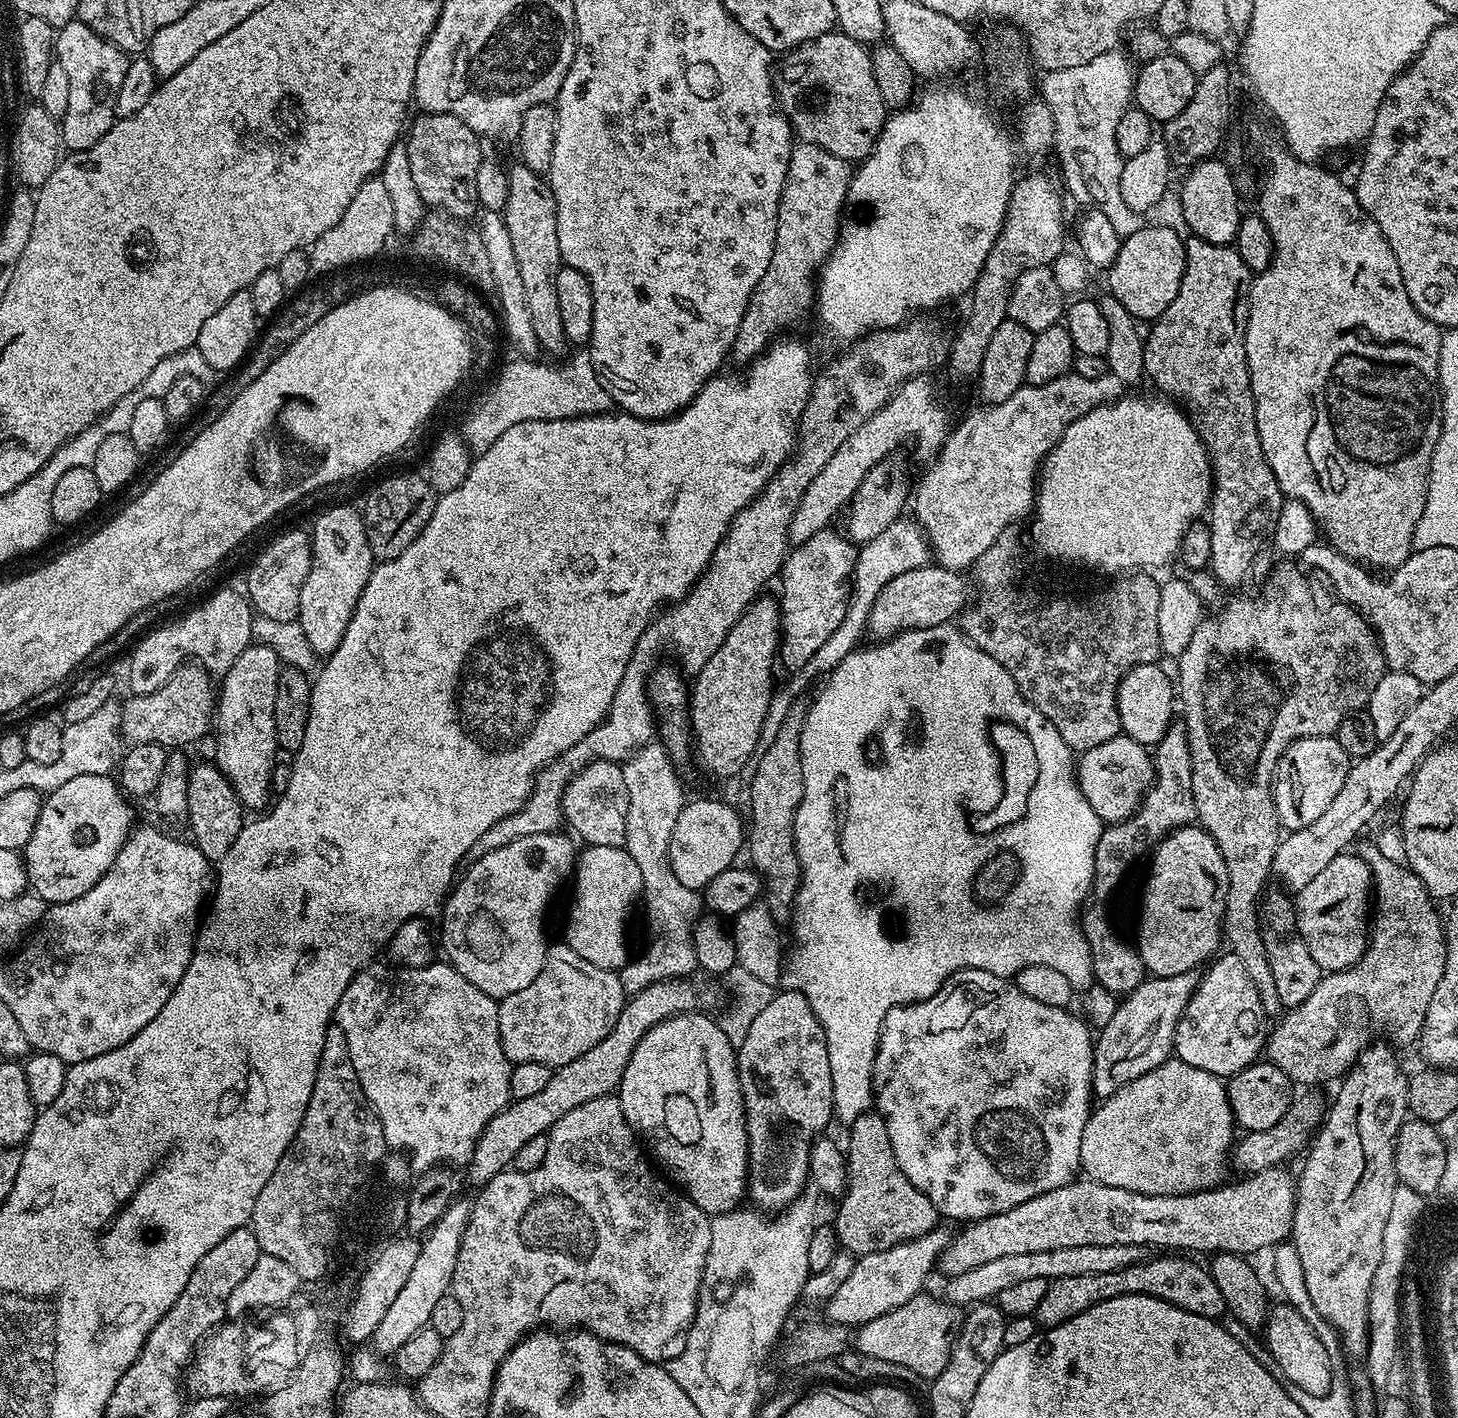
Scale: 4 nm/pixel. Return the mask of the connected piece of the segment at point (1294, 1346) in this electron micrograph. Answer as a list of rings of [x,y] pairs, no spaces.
[[[1281,1302],[1277,1308],[1275,1305],[1268,1313],[1267,1321],[1262,1329],[1265,1340],[1263,1343],[1266,1345],[1268,1353],[1272,1355],[1272,1364],[1287,1383],[1306,1390],[1306,1394],[1321,1396],[1332,1387],[1334,1373],[1332,1373],[1331,1366],[1328,1365],[1332,1356],[1328,1353],[1327,1346],[1320,1341],[1319,1334],[1312,1327],[1314,1327],[1313,1321],[1307,1320],[1291,1304]]]

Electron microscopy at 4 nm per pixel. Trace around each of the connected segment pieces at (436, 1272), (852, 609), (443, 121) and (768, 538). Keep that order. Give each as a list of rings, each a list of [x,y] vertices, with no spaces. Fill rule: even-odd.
[[[456,1198],[438,1218],[433,1228],[429,1228],[423,1239],[420,1240],[421,1253],[418,1254],[418,1262],[415,1263],[402,1290],[396,1295],[394,1302],[387,1307],[382,1322],[378,1323],[370,1339],[371,1351],[381,1358],[391,1357],[418,1330],[429,1327],[431,1314],[438,1298],[442,1298],[450,1292],[452,1279],[454,1278],[454,1266],[458,1262],[458,1250],[462,1246],[462,1234],[468,1225],[468,1219],[472,1213],[472,1200]]]
[[[901,518],[895,520],[878,538],[868,541],[859,549],[856,558],[856,570],[852,574],[852,595],[848,601],[846,618],[842,618],[842,626],[822,642],[819,650],[814,650],[814,655],[808,659],[804,665],[795,669],[792,676],[784,685],[777,687],[772,693],[772,701],[766,710],[766,718],[762,722],[762,730],[758,734],[757,753],[765,752],[774,742],[779,728],[782,726],[786,713],[790,711],[790,706],[794,706],[796,700],[801,699],[808,686],[815,680],[816,676],[823,677],[831,674],[842,661],[847,658],[849,652],[853,651],[861,643],[860,635],[865,635],[868,626],[868,615],[874,606],[874,600],[878,594],[882,594],[882,588],[886,586],[892,578],[898,578],[898,574],[906,574],[906,570],[918,570],[923,568],[930,560],[930,545],[927,536],[915,519]]]
[[[425,112],[417,115],[417,120],[411,121],[410,127],[406,132],[406,140],[408,136],[408,149],[406,155],[408,157],[408,172],[414,178],[414,186],[418,190],[418,194],[424,200],[425,205],[429,209],[439,209],[441,213],[448,217],[455,217],[457,220],[467,221],[472,216],[475,217],[478,212],[476,202],[476,191],[472,185],[472,172],[456,168],[456,164],[452,160],[472,160],[476,162],[481,159],[482,153],[476,143],[478,137],[474,130],[470,130],[470,126],[466,126],[466,122],[462,122],[462,118],[454,118],[454,114],[438,114],[437,112]]]
[[[875,332],[861,336],[849,348],[852,349],[842,353],[821,376],[819,373],[813,379],[812,396],[800,416],[794,455],[761,490],[760,495],[732,519],[728,533],[714,550],[708,569],[700,575],[695,586],[679,602],[673,603],[664,617],[661,615],[655,621],[654,630],[638,638],[634,654],[626,666],[626,674],[622,674],[622,682],[618,682],[618,690],[614,690],[614,702],[610,702],[606,719],[599,728],[586,734],[582,742],[562,753],[559,760],[552,761],[536,773],[532,792],[524,799],[520,811],[494,822],[494,826],[478,838],[474,849],[476,856],[510,846],[510,842],[518,842],[530,834],[557,831],[562,824],[560,796],[574,774],[579,774],[587,764],[596,760],[623,762],[633,756],[641,744],[653,743],[654,713],[648,703],[648,674],[659,661],[656,659],[663,654],[664,647],[667,644],[676,647],[680,655],[679,667],[688,674],[700,672],[702,666],[718,654],[718,646],[726,642],[726,634],[730,634],[741,614],[757,599],[761,591],[759,588],[767,580],[775,581],[779,577],[784,558],[790,551],[788,527],[798,511],[798,504],[809,495],[808,487],[819,476],[825,475],[826,462],[834,458],[838,446],[842,446],[842,442],[846,442],[846,438],[850,438],[862,422],[887,403],[896,389],[908,380],[928,374],[931,368],[943,365],[949,355],[947,347],[942,352],[928,352],[928,348],[920,352],[920,348],[912,348],[912,344],[904,344],[904,348],[900,348],[900,344],[896,344],[896,336],[884,336],[884,344],[880,344]]]

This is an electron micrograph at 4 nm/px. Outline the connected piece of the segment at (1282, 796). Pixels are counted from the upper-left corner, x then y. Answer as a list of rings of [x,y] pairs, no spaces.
[[[1335,735],[1311,736],[1295,740],[1282,754],[1276,767],[1276,778],[1272,786],[1272,796],[1276,800],[1276,812],[1285,829],[1295,830],[1310,826],[1334,802],[1338,790],[1346,782],[1350,767],[1350,757],[1336,741]]]

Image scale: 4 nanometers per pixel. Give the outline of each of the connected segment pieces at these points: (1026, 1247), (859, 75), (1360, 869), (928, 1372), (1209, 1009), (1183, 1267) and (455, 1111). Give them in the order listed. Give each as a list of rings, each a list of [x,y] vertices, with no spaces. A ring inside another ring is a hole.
[[[1277,1166],[1255,1174],[1245,1175],[1237,1184],[1221,1183],[1203,1192],[1187,1192],[1185,1196],[1151,1196],[1121,1188],[1111,1188],[1096,1180],[1077,1178],[1058,1190],[1030,1198],[1002,1214],[973,1220],[960,1233],[953,1235],[942,1250],[938,1272],[944,1278],[966,1274],[974,1266],[1006,1258],[1006,1254],[1035,1254],[1037,1250],[1059,1250],[1061,1246],[1126,1246],[1143,1244],[1152,1250],[1187,1250],[1192,1252],[1260,1252],[1263,1248],[1275,1249],[1292,1235],[1292,1219],[1296,1209],[1297,1181],[1287,1172],[1287,1167]]]
[[[833,30],[817,40],[792,49],[781,60],[784,61],[781,64],[779,61],[774,87],[779,107],[792,123],[793,133],[803,143],[822,146],[822,150],[830,150],[830,154],[838,154],[838,158],[863,162],[874,150],[886,119],[886,105],[874,80],[871,51],[845,32]]]
[[[1355,854],[1336,856],[1330,866],[1323,868],[1307,886],[1302,886],[1302,890],[1295,893],[1296,925],[1310,950],[1310,955],[1314,957],[1314,962],[1318,962],[1318,966],[1325,973],[1340,972],[1362,958],[1370,939],[1370,901],[1373,896],[1372,871],[1368,869],[1366,862],[1362,862],[1362,858]]]
[[[921,1294],[910,1298],[902,1306],[859,1325],[854,1332],[855,1351],[882,1362],[894,1362],[906,1366],[918,1378],[931,1382],[948,1365],[952,1353],[952,1343],[960,1330],[962,1312],[957,1305],[948,1303],[943,1298],[935,1300],[932,1296]],[[856,1340],[856,1344],[855,1344]]]
[[[1222,956],[1211,965],[1213,968],[1208,976],[1206,972],[1201,979],[1188,1009],[1178,1022],[1174,1052],[1190,1066],[1198,1066],[1221,1078],[1231,1078],[1261,1059],[1266,1043],[1266,1017],[1262,998],[1258,998],[1250,974],[1235,956]]]
[[[1156,1254],[1141,1264],[1131,1264],[1110,1274],[1082,1274],[1078,1278],[1058,1278],[1048,1281],[1046,1294],[1038,1302],[1034,1319],[1041,1329],[1053,1328],[1086,1310],[1101,1300],[1119,1296],[1153,1296],[1168,1304],[1178,1306],[1190,1314],[1205,1316],[1211,1320],[1223,1317],[1226,1312],[1225,1300],[1218,1286],[1206,1271],[1205,1265],[1195,1264],[1184,1254]]]
[[[435,962],[420,969],[401,967],[397,970],[392,966],[387,966],[388,968],[372,967],[365,967],[363,972],[358,973],[352,979],[350,986],[346,986],[334,1013],[334,1024],[335,1027],[342,1030],[342,1034],[346,1034],[346,1046],[350,1046],[350,1062],[354,1062],[354,1074],[358,1074],[358,1082],[362,1086],[362,1090],[366,1094],[370,1106],[376,1112],[377,1118],[382,1122],[388,1147],[403,1154],[411,1171],[416,1174],[441,1166],[467,1165],[468,1160],[472,1157],[474,1146],[478,1142],[482,1130],[486,1130],[490,1118],[494,1118],[494,1114],[502,1111],[512,1100],[510,1074],[514,1065],[511,1060],[506,1058],[506,1050],[502,1050],[502,1038],[498,1030],[500,1005],[493,997],[478,990],[478,986],[474,986],[474,982],[462,978],[462,974],[458,974],[458,970],[447,962]]]

